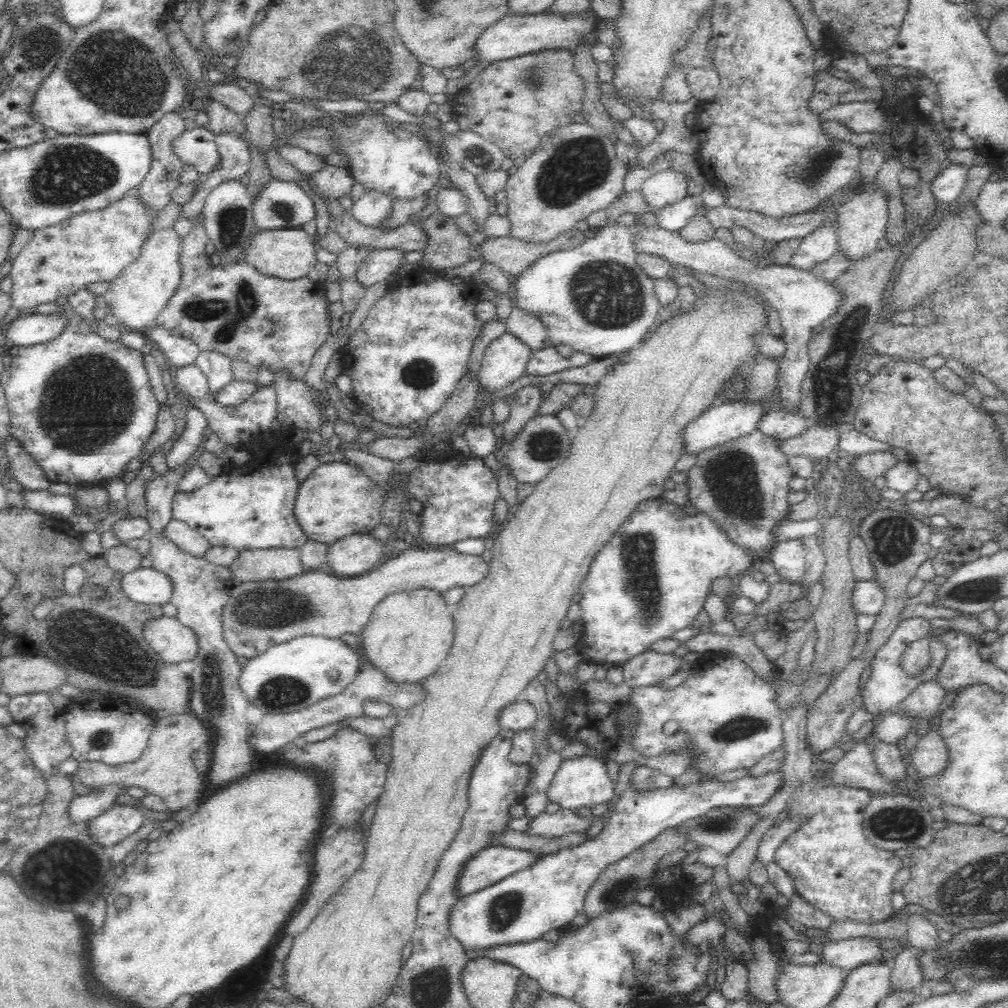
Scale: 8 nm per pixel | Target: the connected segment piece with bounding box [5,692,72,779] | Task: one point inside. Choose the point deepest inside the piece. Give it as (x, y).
(45, 743)

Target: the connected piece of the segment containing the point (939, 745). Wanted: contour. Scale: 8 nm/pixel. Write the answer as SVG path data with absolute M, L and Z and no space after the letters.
M939 717L933 720L931 729L917 740L914 749L908 749L908 760L924 777L940 774L948 766L949 752L939 733Z

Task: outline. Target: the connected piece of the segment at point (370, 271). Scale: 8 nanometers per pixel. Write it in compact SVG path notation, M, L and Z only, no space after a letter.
M398 248L370 251L358 267L355 274L356 280L366 287L378 284L378 282L389 281L390 275L403 264L405 251Z

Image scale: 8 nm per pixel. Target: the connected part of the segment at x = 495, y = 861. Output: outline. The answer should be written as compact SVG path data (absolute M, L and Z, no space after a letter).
M487 846L473 854L473 857L462 865L457 876L456 893L460 898L474 894L474 892L482 890L482 887L492 886L496 882L502 881L502 878L509 877L519 870L532 866L541 856L542 854L534 854L532 850L520 850L509 846Z

